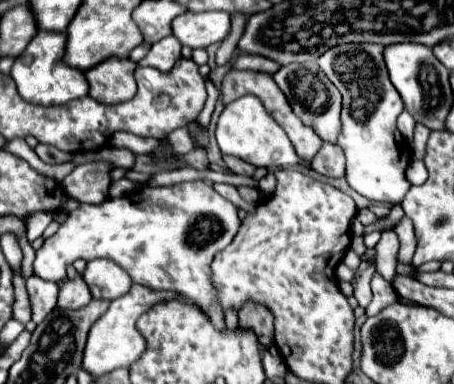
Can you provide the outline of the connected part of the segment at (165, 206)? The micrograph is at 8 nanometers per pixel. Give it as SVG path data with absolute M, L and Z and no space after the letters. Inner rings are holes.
M203 181L171 187L147 187L119 199L105 199L99 205L79 205L55 235L45 239L33 263L33 275L45 281L63 281L65 265L75 259L109 257L123 267L133 283L149 289L171 289L211 311L217 331L225 328L223 315L215 305L217 291L209 281L209 265L217 251L225 249L239 231L237 209Z

